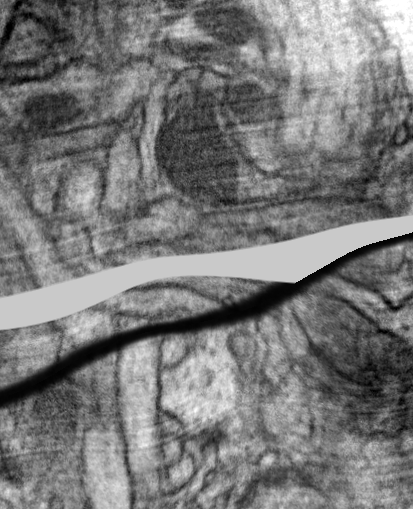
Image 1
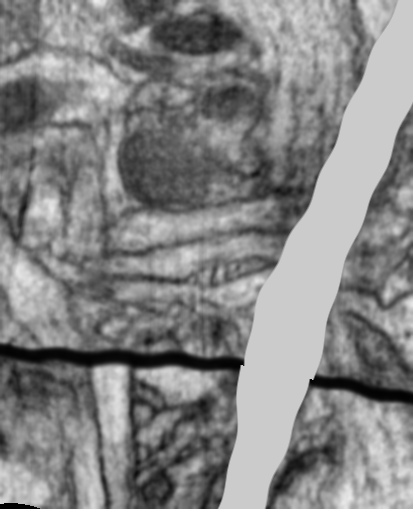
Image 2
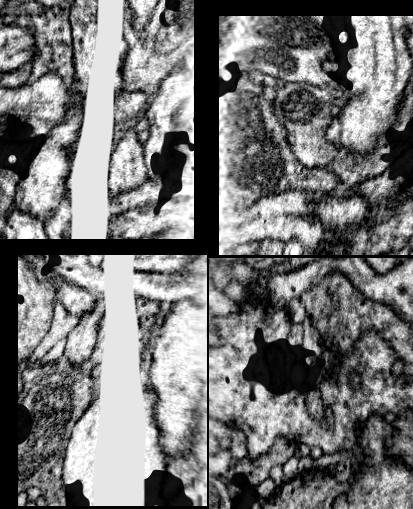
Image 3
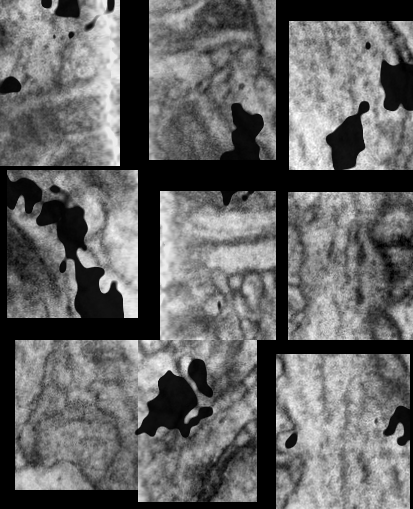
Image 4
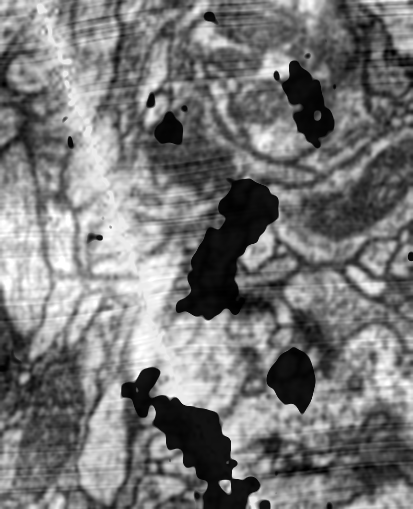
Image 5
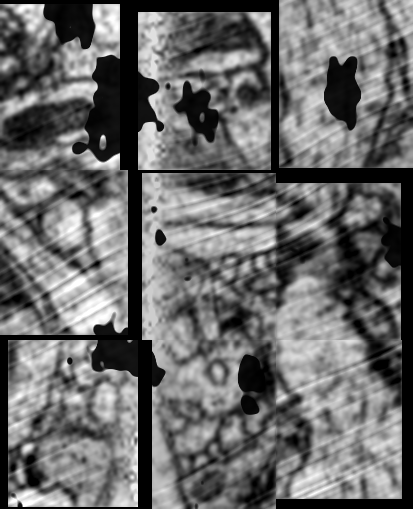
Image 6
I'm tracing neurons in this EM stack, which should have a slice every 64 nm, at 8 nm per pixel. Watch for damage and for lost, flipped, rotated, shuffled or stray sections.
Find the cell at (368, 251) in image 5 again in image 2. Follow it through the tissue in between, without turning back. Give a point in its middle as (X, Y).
(397, 282)

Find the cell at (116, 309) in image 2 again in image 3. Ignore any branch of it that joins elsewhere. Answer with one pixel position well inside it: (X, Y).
(30, 452)

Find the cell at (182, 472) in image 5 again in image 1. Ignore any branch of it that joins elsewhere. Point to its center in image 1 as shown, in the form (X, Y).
(183, 472)

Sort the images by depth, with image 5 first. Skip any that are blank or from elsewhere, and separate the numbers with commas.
5, 3, 1, 2, 6, 4

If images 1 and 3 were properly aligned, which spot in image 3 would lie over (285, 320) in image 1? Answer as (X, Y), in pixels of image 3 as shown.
(306, 323)

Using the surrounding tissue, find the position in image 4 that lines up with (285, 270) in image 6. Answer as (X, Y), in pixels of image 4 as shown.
(315, 281)

